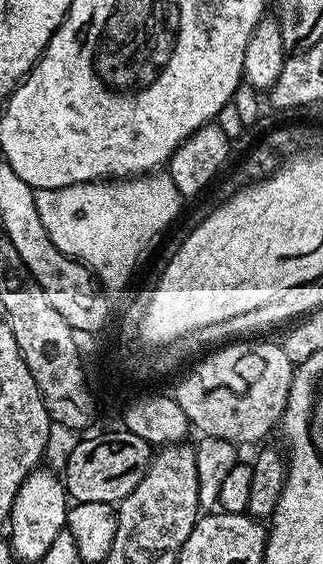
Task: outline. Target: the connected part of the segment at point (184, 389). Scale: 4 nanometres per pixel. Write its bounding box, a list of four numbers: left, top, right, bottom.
[172,342,296,446]

